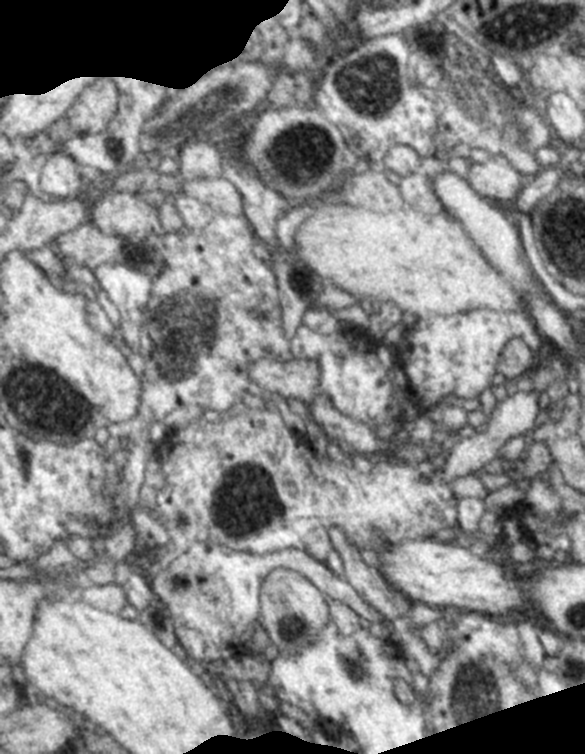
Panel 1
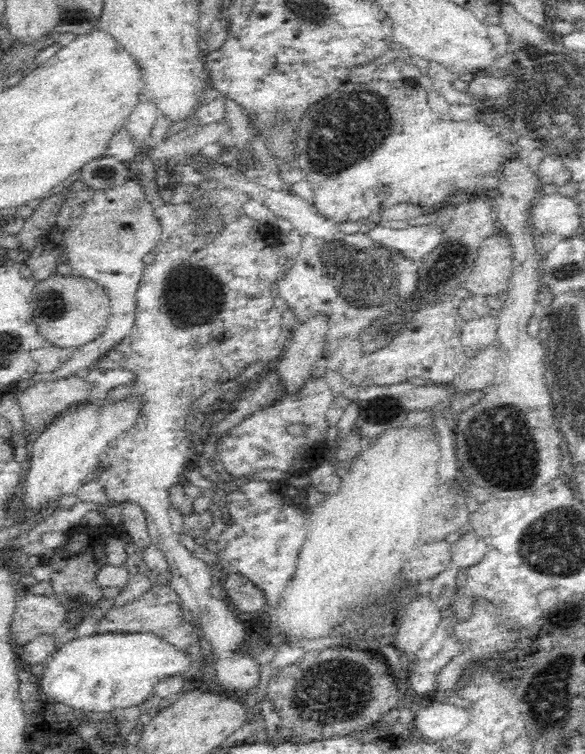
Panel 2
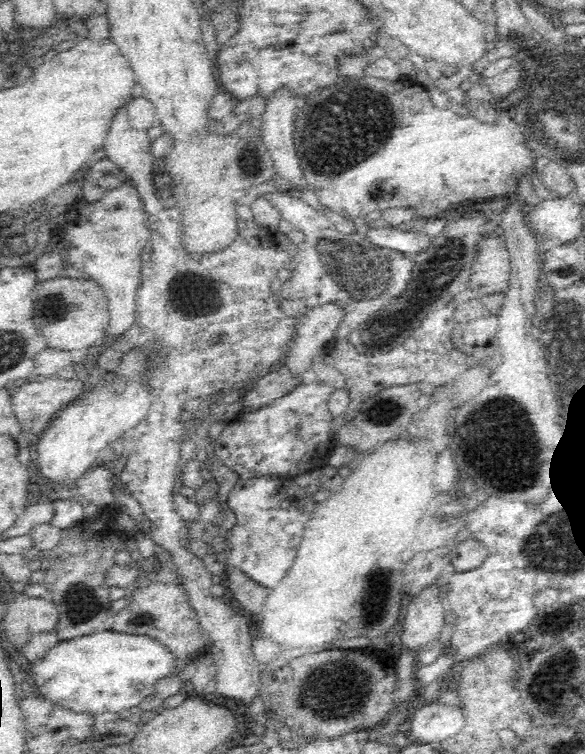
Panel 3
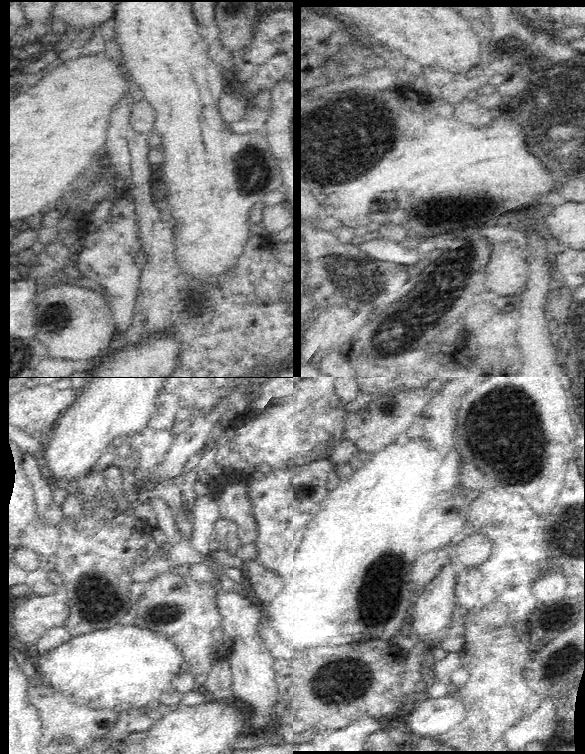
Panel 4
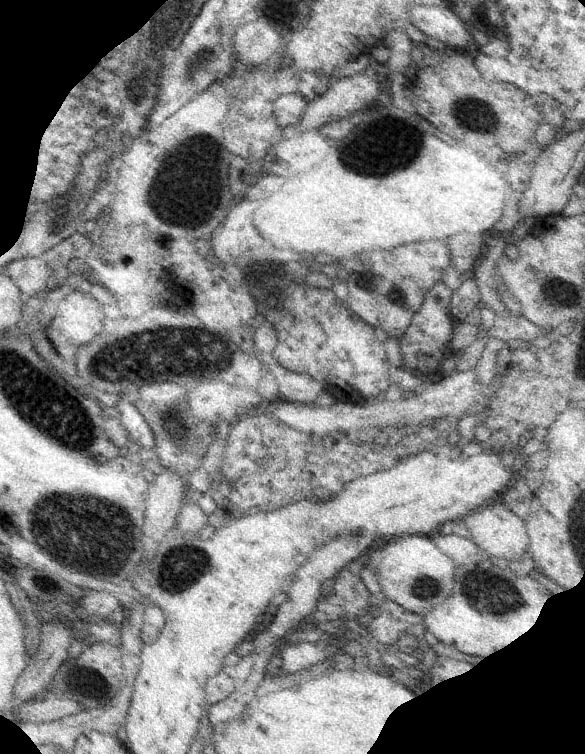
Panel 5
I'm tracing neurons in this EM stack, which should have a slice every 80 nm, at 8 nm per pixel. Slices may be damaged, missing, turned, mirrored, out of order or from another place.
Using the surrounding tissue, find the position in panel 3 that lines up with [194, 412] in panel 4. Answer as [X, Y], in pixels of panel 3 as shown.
[193, 406]

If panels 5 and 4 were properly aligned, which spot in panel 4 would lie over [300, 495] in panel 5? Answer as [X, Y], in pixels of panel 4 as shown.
[217, 312]

